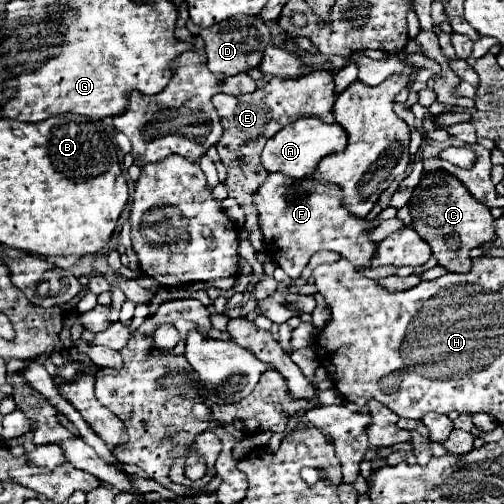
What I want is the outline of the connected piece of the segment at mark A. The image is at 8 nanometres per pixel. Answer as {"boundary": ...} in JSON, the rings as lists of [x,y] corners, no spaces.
{"boundary":[[[303,117],[303,119],[289,123],[275,137],[271,137],[267,141],[267,145],[261,153],[261,165],[265,167],[267,173],[283,173],[291,179],[305,179],[315,171],[317,163],[325,155],[339,153],[345,149],[345,145],[347,145],[347,133],[341,125],[337,125],[337,123],[325,125],[319,119]]]}

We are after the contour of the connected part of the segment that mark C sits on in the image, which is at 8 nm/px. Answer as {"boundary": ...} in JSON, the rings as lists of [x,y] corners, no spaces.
{"boundary":[[[435,171],[423,177],[409,199],[409,209],[413,229],[429,243],[437,263],[451,273],[467,273],[471,269],[471,249],[495,239],[491,211],[475,201],[473,195],[465,191],[463,183],[449,173]]]}

